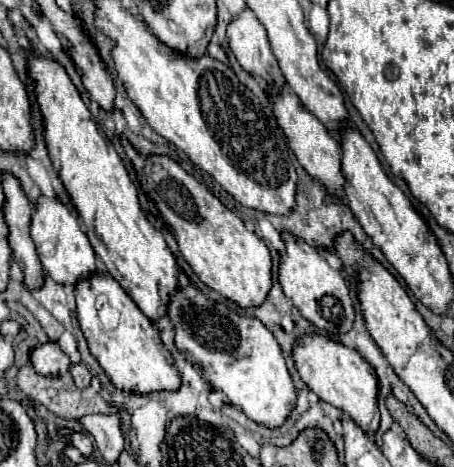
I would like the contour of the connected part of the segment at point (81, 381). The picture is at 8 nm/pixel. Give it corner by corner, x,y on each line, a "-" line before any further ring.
72,364
70,366
70,374
72,374
72,378
74,378
74,384
80,388
80,390
84,390
88,384
90,384
90,372
88,372
88,368
86,366
82,366
82,364

